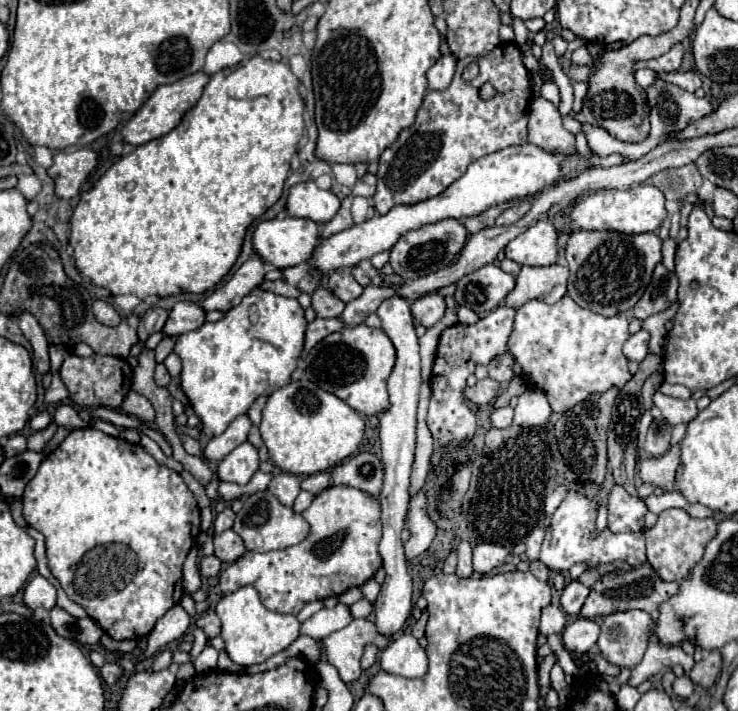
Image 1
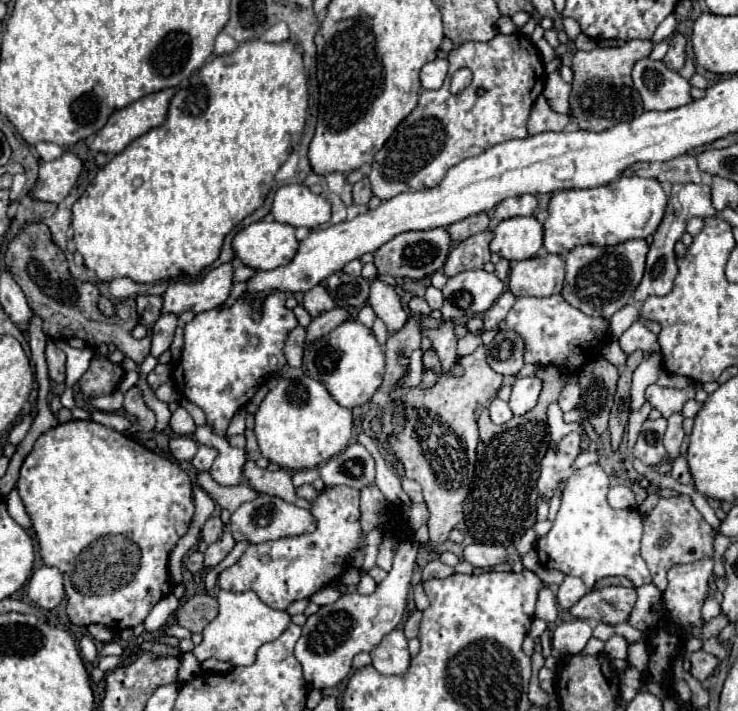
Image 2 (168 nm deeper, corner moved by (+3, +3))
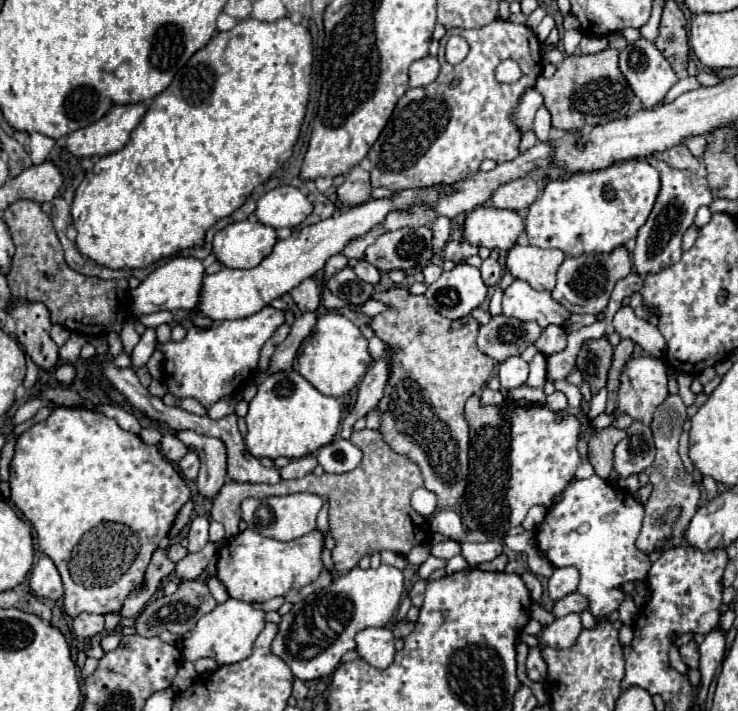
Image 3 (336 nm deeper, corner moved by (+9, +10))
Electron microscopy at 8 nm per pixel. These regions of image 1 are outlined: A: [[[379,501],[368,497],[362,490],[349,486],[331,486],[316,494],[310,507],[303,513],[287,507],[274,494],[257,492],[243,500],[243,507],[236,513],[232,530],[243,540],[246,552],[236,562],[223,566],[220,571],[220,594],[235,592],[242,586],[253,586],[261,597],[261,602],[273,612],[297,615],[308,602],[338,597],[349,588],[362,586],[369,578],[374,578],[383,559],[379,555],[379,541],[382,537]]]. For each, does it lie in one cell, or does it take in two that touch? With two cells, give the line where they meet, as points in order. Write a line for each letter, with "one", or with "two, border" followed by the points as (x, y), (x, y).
A: two, border (302, 513), (309, 525), (309, 530), (301, 541), (287, 547), (266, 551), (246, 551)

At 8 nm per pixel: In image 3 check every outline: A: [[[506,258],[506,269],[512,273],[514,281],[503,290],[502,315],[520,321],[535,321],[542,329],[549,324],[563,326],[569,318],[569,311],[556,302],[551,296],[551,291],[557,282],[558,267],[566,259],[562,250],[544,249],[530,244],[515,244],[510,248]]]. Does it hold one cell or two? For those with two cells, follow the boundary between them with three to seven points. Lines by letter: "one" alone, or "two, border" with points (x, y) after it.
A: two, border (515, 279), (524, 279), (535, 289), (550, 291)

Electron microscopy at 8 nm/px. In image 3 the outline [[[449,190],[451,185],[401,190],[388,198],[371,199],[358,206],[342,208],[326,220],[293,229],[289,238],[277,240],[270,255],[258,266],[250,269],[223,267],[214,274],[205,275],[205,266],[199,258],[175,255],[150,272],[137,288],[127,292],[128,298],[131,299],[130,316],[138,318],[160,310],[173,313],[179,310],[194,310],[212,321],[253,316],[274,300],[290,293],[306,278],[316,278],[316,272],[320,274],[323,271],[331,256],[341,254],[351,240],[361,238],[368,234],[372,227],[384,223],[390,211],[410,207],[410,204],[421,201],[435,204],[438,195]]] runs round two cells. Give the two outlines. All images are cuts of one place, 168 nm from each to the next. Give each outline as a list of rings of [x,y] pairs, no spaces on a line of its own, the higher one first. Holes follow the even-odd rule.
[[[451,185],[401,190],[391,195],[391,197],[371,199],[358,206],[342,208],[330,216],[330,218],[326,218],[326,220],[322,220],[316,224],[306,225],[306,227],[301,226],[297,229],[293,229],[292,235],[289,238],[276,241],[270,255],[266,256],[258,266],[250,269],[223,267],[221,268],[222,270],[214,274],[205,275],[204,278],[202,278],[200,302],[198,302],[198,305],[196,305],[193,310],[194,312],[198,312],[200,316],[207,316],[212,321],[236,320],[239,318],[246,318],[247,316],[253,316],[256,312],[262,310],[262,308],[269,306],[274,300],[281,299],[284,294],[290,293],[291,290],[299,286],[306,278],[316,278],[316,272],[320,274],[323,271],[324,265],[331,256],[341,254],[346,244],[349,244],[351,240],[354,240],[354,238],[361,238],[361,236],[368,234],[372,227],[384,223],[390,211],[410,207],[410,204],[421,201],[435,204],[438,195],[449,190],[451,190]]]
[[[175,255],[169,258],[164,264],[160,264],[142,280],[137,288],[130,289],[127,292],[128,298],[131,299],[130,316],[138,318],[143,314],[153,314],[160,310],[169,310],[176,313],[179,310],[193,310],[200,302],[202,278],[205,276],[205,266],[199,258],[182,255]]]

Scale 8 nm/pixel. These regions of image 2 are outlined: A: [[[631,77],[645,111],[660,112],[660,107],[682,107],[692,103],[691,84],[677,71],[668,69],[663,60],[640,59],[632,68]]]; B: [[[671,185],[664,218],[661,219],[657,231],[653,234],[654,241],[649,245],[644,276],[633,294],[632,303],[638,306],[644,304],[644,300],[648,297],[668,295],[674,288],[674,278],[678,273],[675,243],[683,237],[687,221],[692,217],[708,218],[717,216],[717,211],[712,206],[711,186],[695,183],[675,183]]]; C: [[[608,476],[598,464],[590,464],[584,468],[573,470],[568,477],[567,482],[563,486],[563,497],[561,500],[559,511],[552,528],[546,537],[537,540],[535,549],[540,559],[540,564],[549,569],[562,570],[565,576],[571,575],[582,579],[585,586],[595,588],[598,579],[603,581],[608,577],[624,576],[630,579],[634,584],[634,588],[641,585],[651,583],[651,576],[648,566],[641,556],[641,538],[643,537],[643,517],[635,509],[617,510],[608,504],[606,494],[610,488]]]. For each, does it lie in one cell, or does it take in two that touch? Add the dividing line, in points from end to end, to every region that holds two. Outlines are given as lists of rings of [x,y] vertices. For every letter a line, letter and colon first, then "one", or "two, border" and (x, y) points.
A: one
B: one
C: one

